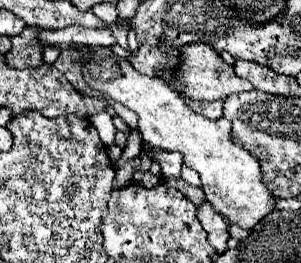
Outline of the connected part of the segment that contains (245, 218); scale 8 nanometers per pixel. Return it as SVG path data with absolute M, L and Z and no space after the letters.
M99 47L91 57L81 57L81 69L91 89L105 93L139 115L141 133L147 143L157 149L179 151L183 155L185 165L199 173L207 201L231 223L243 229L253 229L259 219L273 211L275 199L263 185L259 161L231 141L231 125L227 119L221 117L211 121L193 113L165 81L137 73L127 59L115 55L111 49Z

